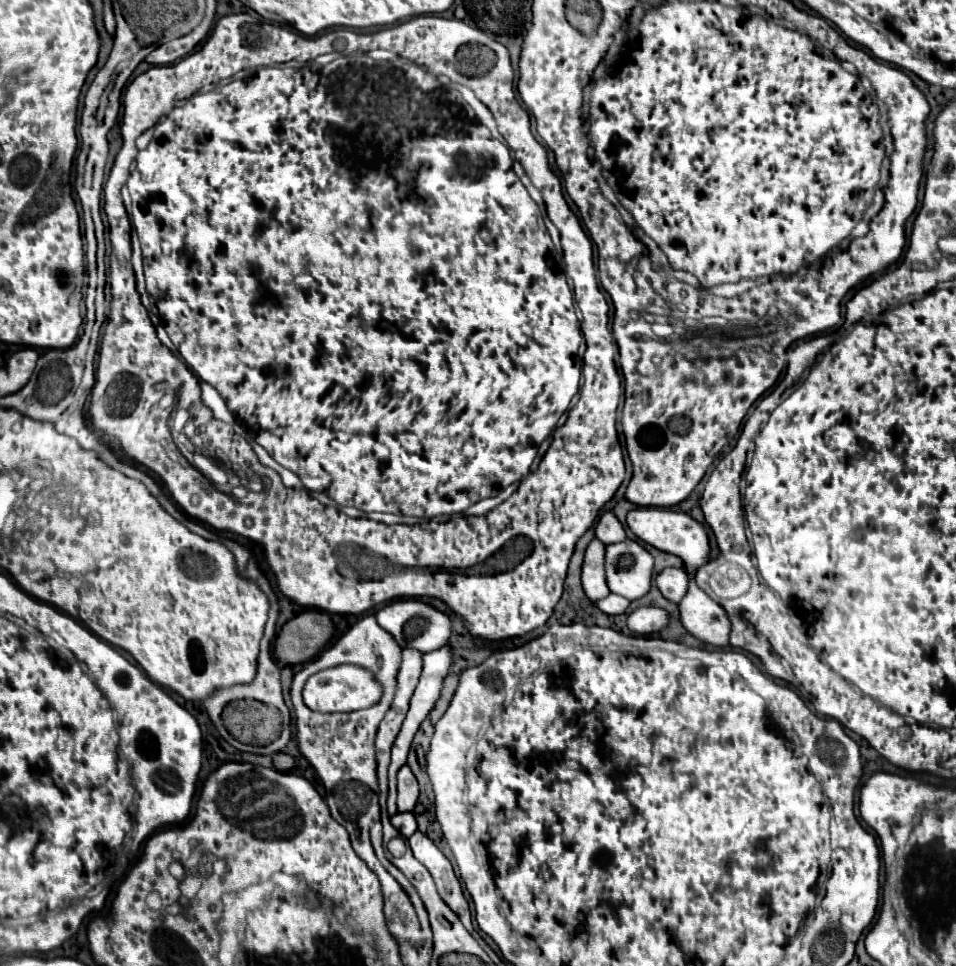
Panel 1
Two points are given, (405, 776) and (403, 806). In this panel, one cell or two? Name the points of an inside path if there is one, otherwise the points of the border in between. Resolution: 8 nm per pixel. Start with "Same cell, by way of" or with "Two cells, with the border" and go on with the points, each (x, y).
Same cell, by way of (406, 791)

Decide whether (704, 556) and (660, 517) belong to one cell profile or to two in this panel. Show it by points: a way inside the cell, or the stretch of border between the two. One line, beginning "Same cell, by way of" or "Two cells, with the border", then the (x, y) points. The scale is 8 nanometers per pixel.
Same cell, by way of (683, 534)

